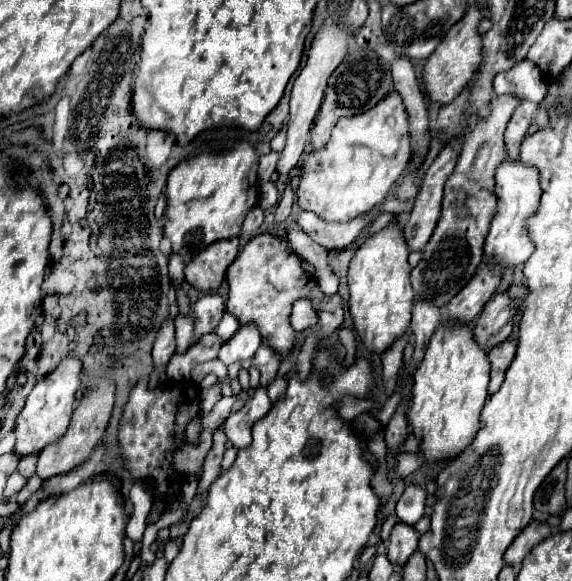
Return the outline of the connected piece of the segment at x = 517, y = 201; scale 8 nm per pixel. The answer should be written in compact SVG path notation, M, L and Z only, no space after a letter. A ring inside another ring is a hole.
M512 158L500 162L496 168L496 194L500 204L492 220L490 232L486 236L484 252L488 262L502 262L504 266L516 266L526 262L534 252L534 244L524 228L526 228L526 220L532 218L532 212L538 212L540 206L542 190L538 180L538 168Z

